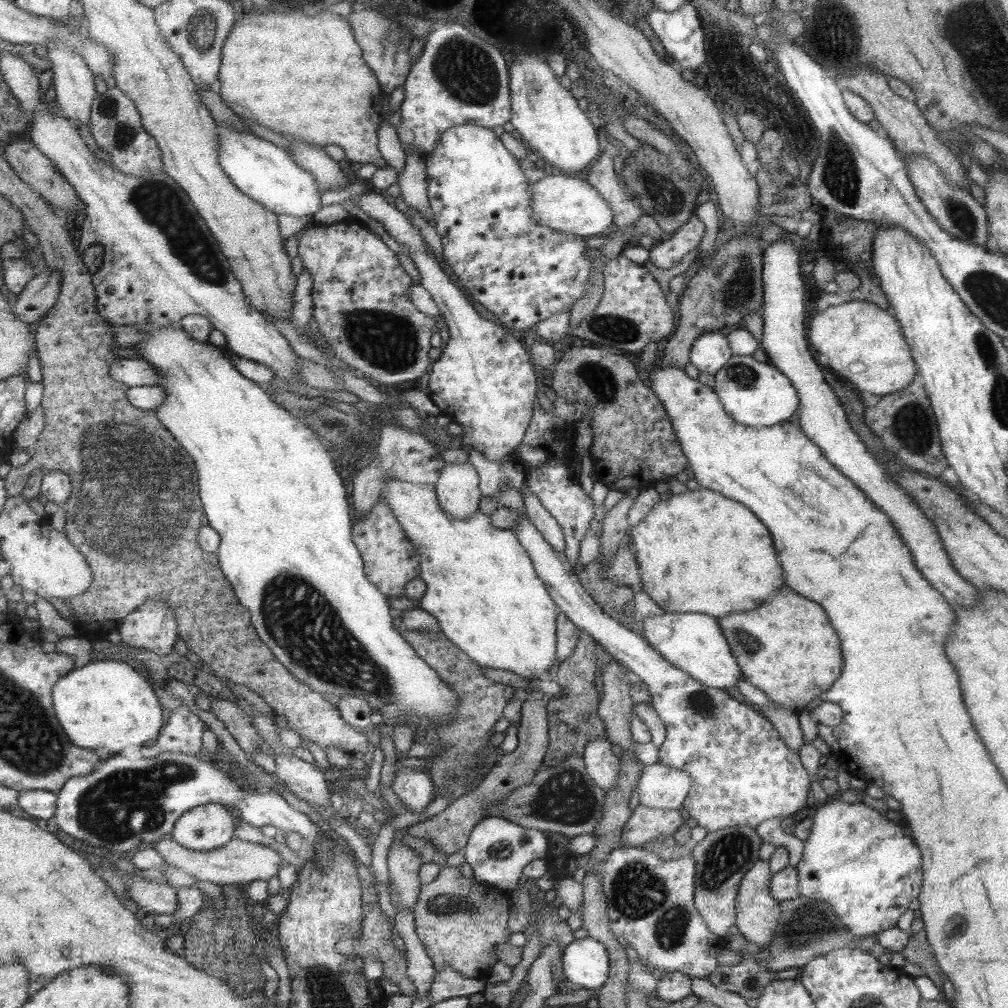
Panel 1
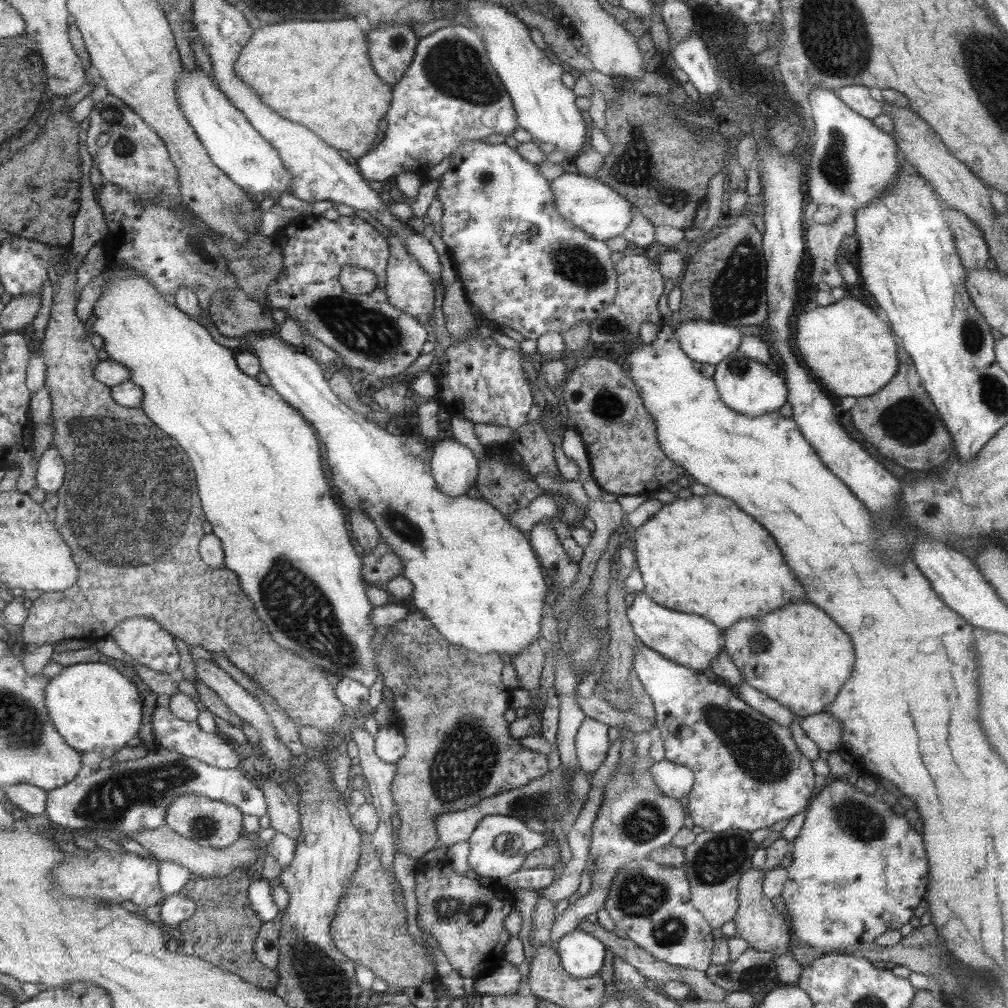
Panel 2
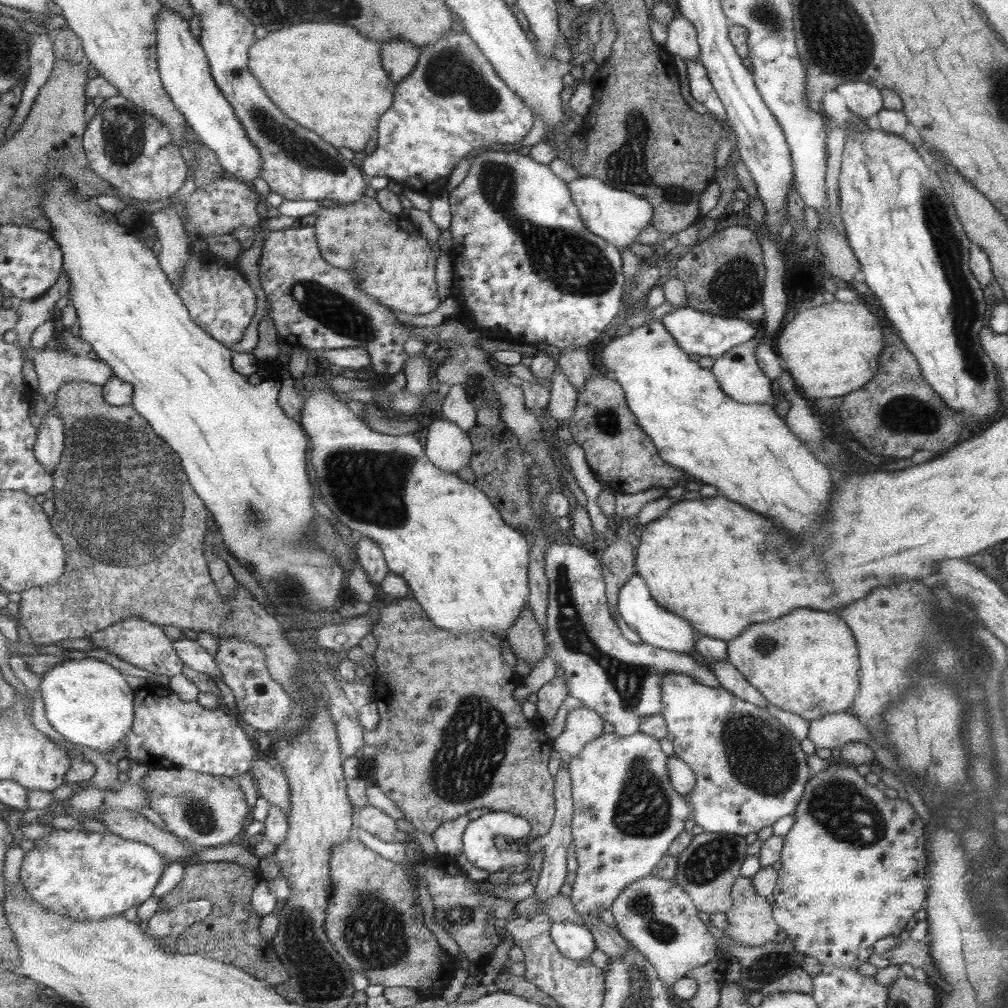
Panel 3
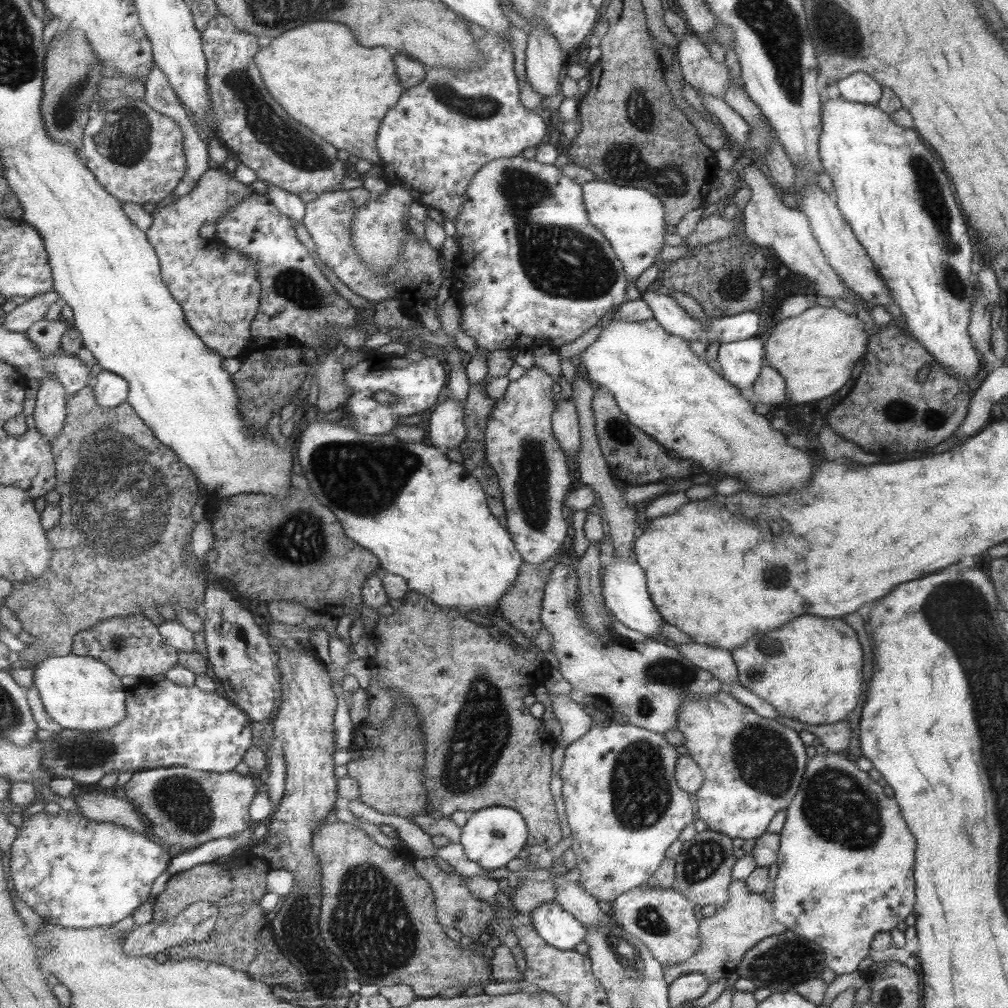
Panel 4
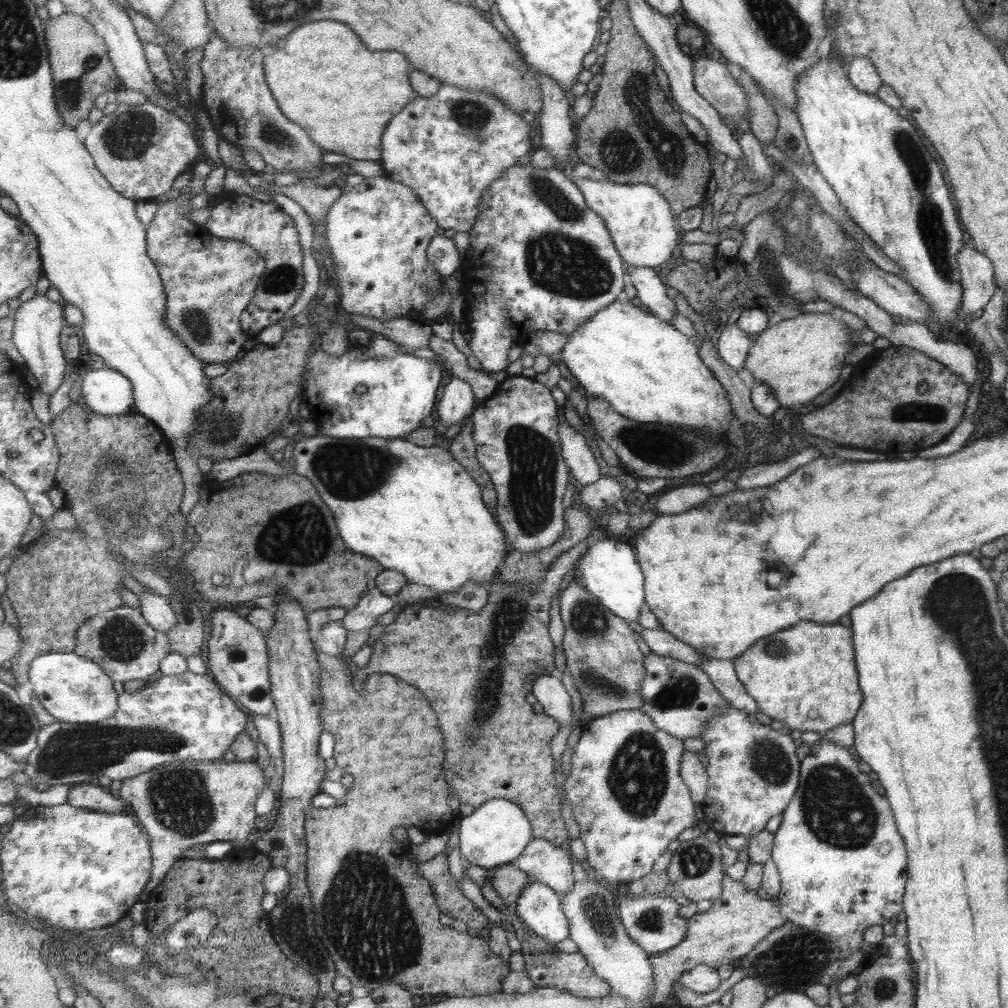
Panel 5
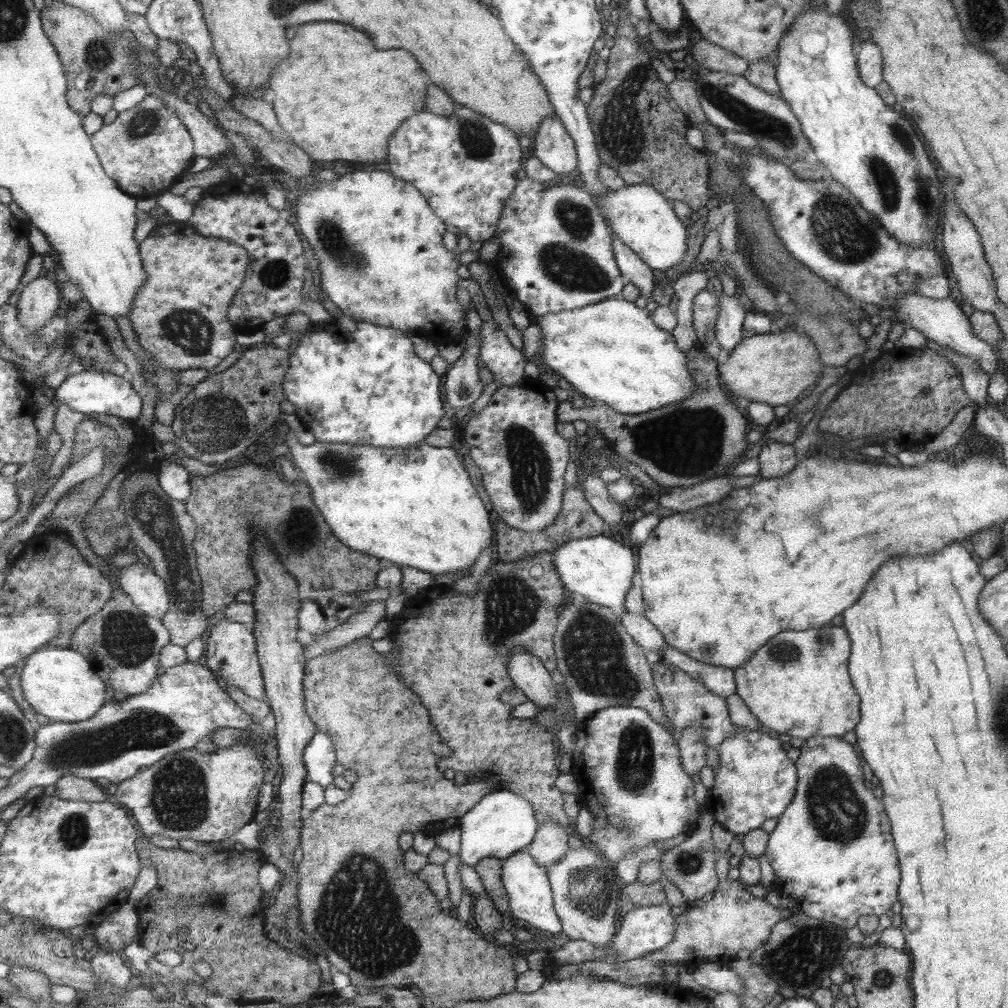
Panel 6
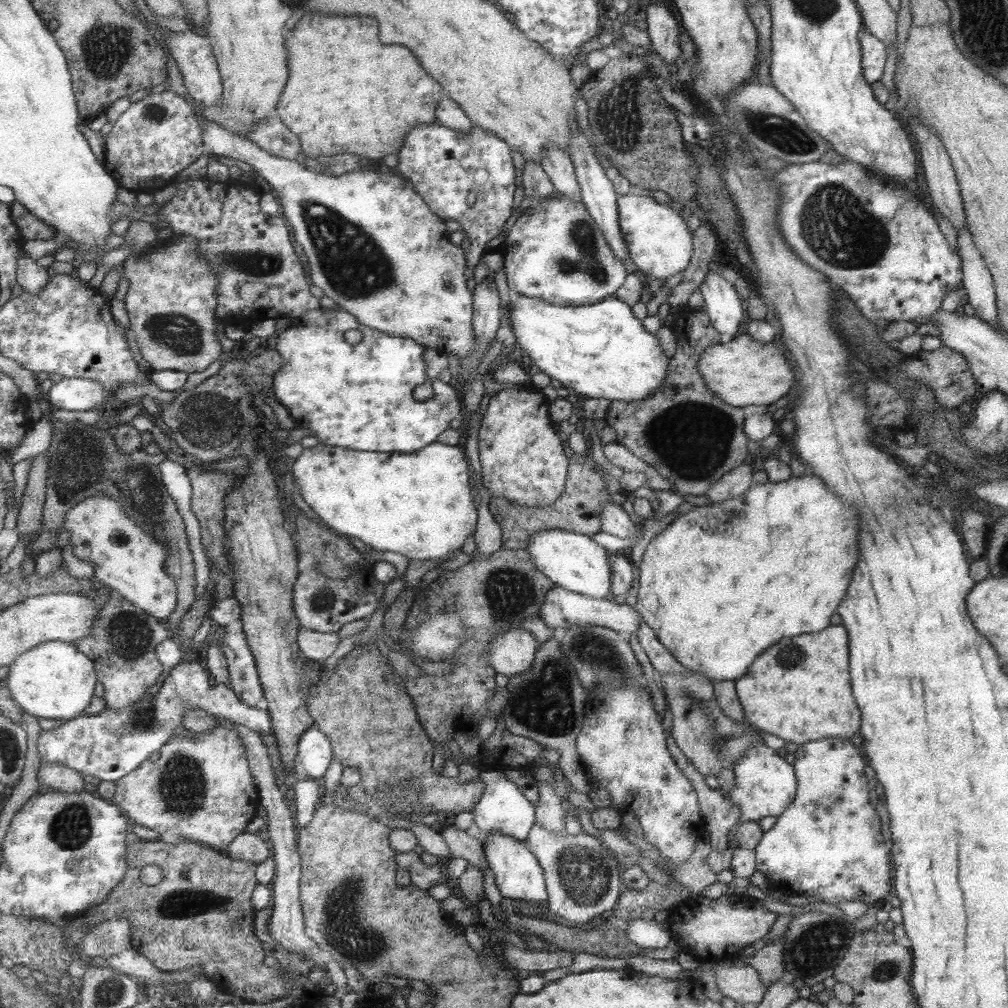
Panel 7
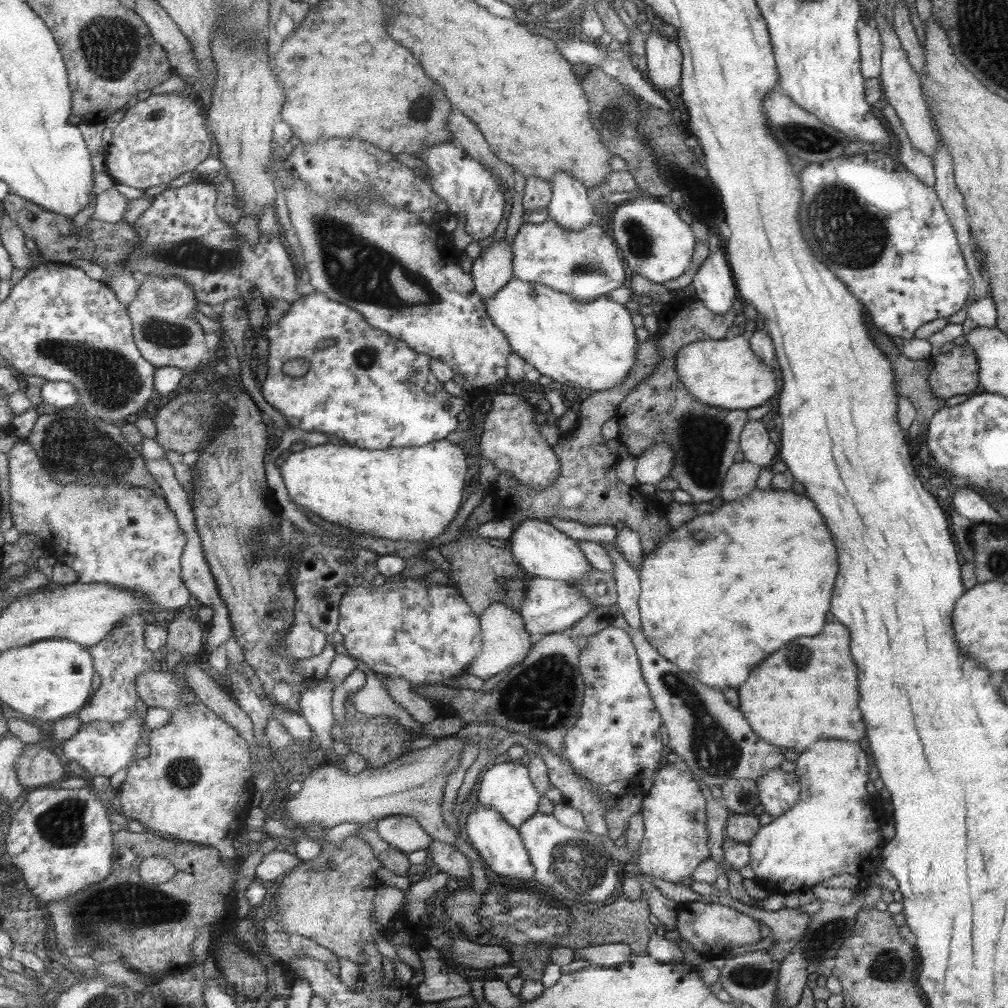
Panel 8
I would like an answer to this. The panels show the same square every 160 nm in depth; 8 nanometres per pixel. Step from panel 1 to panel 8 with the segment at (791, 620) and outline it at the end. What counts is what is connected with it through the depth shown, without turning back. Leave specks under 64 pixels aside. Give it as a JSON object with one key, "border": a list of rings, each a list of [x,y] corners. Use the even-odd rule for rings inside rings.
{"border":[[[832,620],[822,629],[823,634],[815,638],[795,638],[795,642],[787,642],[783,650],[765,658],[759,666],[755,666],[755,674],[749,674],[746,682],[736,690],[739,694],[739,707],[750,728],[759,738],[782,750],[793,751],[797,755],[810,749],[816,741],[864,741],[865,726],[861,722],[862,714],[857,708],[857,676],[855,664],[851,660],[850,631],[841,623]]]}

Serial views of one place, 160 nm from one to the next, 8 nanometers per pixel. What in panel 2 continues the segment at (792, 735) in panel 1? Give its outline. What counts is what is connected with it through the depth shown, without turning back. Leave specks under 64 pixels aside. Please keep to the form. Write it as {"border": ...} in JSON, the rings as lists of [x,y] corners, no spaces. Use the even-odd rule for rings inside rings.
{"border":[[[744,681],[734,684],[734,686],[735,690],[739,691],[739,698],[743,700],[743,703],[753,707],[759,714],[765,715],[767,718],[779,723],[779,726],[787,727],[787,730],[789,730],[790,722],[793,719],[799,719],[797,716],[789,713],[787,708],[778,704],[775,700],[771,700],[763,692],[751,688]]]}

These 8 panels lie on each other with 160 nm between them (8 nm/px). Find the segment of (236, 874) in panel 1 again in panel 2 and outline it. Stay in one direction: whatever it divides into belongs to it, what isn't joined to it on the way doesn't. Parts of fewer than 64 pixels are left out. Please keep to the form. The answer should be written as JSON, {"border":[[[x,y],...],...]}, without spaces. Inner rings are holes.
{"border":[[[161,825],[158,829],[139,829],[131,838],[151,852],[158,860],[181,863],[191,870],[193,876],[218,877],[232,873],[233,869],[253,866],[257,862],[253,842],[244,835],[233,846],[226,849],[218,849],[212,846],[201,846],[198,842],[175,832],[169,825]]]}

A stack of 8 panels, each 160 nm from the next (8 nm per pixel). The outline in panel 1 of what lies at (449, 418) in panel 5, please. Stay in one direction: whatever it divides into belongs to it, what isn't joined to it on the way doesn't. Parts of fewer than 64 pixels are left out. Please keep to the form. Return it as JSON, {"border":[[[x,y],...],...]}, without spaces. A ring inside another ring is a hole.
{"border":[[[469,460],[447,463],[436,482],[436,491],[441,506],[458,519],[476,513],[483,495],[478,470]]]}

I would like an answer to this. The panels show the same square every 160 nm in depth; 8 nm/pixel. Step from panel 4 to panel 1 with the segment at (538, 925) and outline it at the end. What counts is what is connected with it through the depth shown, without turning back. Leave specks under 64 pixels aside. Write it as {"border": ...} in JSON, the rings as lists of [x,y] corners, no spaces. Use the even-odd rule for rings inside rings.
{"border":[[[589,936],[573,939],[565,948],[560,961],[563,976],[580,988],[597,991],[609,974],[609,955],[598,939]]]}

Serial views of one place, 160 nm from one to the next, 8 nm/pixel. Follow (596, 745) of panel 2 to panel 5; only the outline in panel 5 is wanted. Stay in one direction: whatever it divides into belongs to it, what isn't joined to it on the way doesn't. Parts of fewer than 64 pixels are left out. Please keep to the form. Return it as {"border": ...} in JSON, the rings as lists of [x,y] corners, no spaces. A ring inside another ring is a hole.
{"border":[[[539,674],[531,694],[537,704],[543,707],[543,713],[547,717],[560,722],[561,726],[571,722],[573,718],[571,700],[557,675],[541,676]]]}

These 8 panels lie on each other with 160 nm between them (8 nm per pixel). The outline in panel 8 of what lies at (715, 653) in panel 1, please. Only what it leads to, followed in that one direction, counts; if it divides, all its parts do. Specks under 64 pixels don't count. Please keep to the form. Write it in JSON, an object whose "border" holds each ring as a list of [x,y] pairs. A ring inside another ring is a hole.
{"border":[[[527,519],[520,522],[508,538],[508,547],[510,554],[518,566],[525,570],[529,575],[535,575],[539,578],[548,578],[554,581],[576,581],[586,577],[589,568],[591,568],[585,554],[577,541],[565,535],[557,527],[551,526],[551,523],[537,519]]]}

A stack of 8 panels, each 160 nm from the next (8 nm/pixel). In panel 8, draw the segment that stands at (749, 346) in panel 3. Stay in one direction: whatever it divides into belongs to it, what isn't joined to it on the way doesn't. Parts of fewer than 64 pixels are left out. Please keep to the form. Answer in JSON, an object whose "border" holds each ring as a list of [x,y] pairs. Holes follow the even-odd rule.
{"border":[[[711,252],[703,260],[703,264],[697,268],[692,280],[691,286],[694,286],[695,294],[705,308],[714,313],[725,313],[733,305],[735,298],[735,287],[731,278],[730,266],[723,252]]]}

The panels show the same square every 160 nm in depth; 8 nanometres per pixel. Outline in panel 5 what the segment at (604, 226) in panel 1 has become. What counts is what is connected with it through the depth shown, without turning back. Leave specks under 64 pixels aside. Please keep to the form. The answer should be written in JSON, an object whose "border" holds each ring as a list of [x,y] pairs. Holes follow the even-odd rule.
{"border":[[[572,178],[582,191],[586,206],[606,224],[607,231],[613,239],[615,250],[621,256],[627,267],[659,268],[659,264],[667,262],[671,250],[677,246],[677,228],[673,212],[662,196],[645,186],[645,184],[613,184],[613,182],[595,182]]]}

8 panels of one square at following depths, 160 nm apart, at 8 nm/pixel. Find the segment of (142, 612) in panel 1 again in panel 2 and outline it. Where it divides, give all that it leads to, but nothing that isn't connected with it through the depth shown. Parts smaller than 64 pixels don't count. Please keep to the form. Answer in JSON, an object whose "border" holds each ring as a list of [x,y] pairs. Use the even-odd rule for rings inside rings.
{"border":[[[137,616],[135,619],[121,621],[110,632],[116,643],[135,660],[155,671],[167,672],[169,675],[178,674],[181,664],[181,654],[175,646],[175,636],[163,628],[155,619],[146,616]]]}

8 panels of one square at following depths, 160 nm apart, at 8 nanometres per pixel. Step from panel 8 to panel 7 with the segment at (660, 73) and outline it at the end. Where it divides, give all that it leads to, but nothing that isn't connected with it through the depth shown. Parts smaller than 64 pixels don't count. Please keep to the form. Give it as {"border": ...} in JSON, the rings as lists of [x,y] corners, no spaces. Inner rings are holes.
{"border":[[[657,1],[646,8],[646,23],[649,49],[659,54],[659,58],[673,69],[674,62],[681,52],[677,38],[677,20],[663,3]]]}

